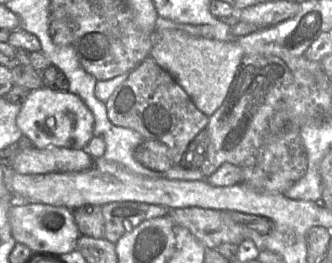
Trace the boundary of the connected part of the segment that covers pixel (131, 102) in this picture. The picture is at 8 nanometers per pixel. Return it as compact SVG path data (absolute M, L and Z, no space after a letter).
M147 57L129 72L127 79L115 89L105 104L108 118L112 124L132 129L142 135L144 139L164 143L170 151L173 166L180 163L189 144L203 129L206 129L209 123L209 117L197 109L184 89L151 57Z

